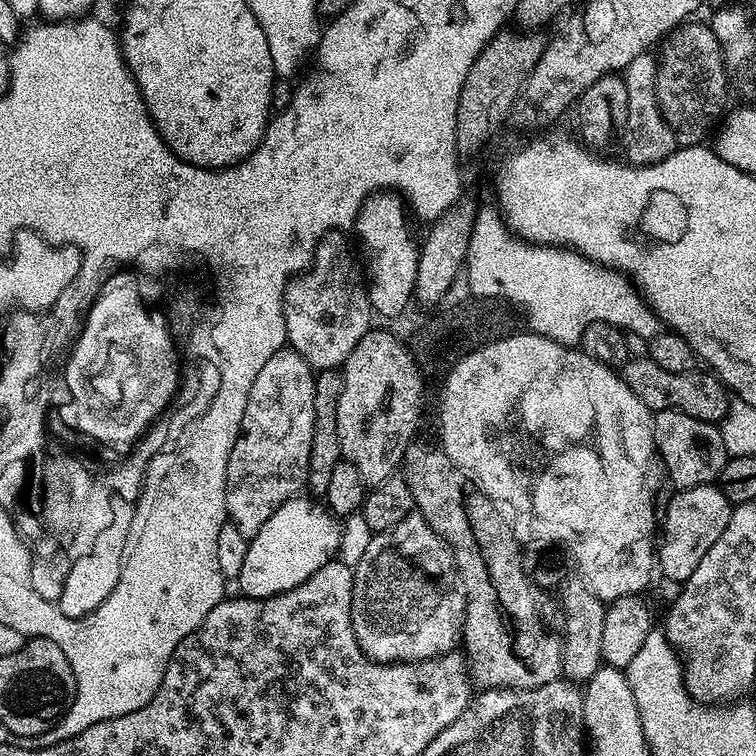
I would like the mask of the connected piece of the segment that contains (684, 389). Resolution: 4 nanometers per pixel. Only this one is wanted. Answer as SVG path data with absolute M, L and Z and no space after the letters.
M641 354L637 358L629 358L622 365L622 378L634 394L653 413L662 410L678 410L690 414L699 420L705 420L711 424L723 420L724 415L728 412L730 403L730 392L722 383L719 376L711 371L693 370L691 372L675 372L674 370L662 370L658 362L654 362L647 355Z

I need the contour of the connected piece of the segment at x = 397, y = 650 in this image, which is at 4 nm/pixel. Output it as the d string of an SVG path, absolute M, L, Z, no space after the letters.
M415 510L390 532L377 532L371 539L360 561L354 564L352 578L352 629L360 648L377 664L419 662L447 656L461 639L465 606L448 544L430 530Z

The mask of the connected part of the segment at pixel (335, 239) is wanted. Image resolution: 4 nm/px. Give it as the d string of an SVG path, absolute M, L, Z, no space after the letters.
M336 230L323 235L310 268L293 275L284 288L287 341L315 371L341 367L374 320L363 265L354 258L343 236Z

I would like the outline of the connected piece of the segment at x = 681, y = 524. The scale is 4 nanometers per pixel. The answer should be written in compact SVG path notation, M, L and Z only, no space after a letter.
M715 483L673 491L662 517L662 535L658 540L659 571L661 568L670 579L677 582L688 580L698 567L698 562L702 562L706 550L710 550L710 546L718 542L722 530L726 530L733 507Z

